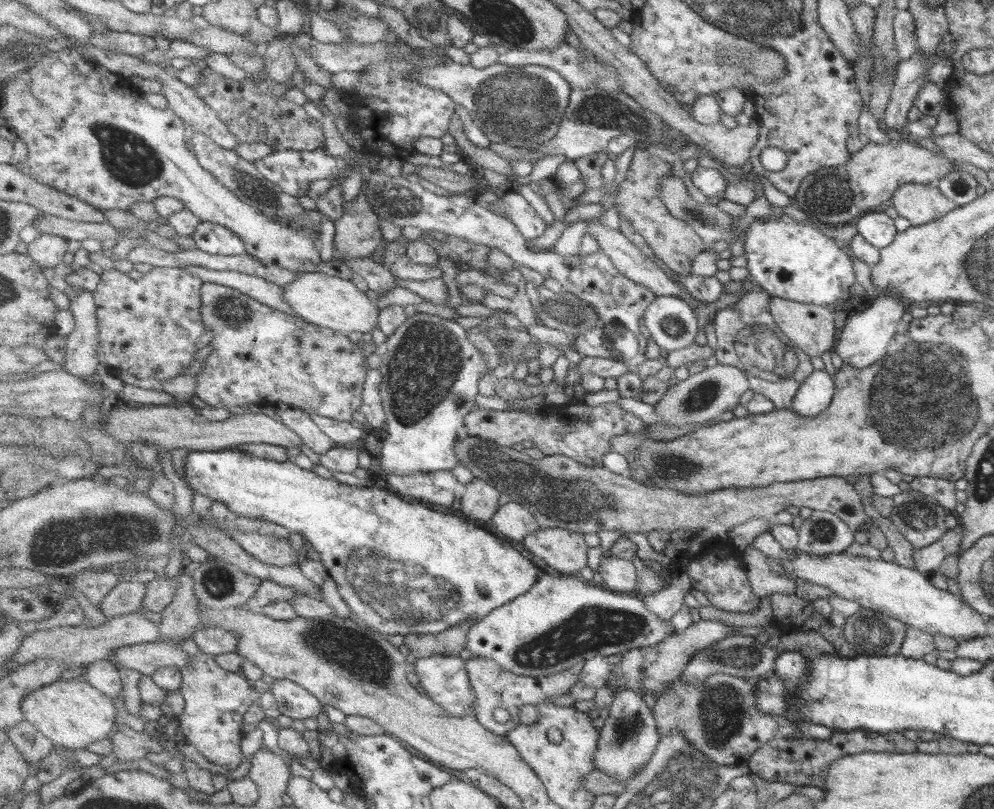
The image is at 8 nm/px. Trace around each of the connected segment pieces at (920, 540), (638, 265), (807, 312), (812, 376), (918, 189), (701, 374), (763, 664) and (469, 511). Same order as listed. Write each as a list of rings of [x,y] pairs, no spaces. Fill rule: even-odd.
[[[905,491],[894,495],[892,502],[897,511],[889,518],[916,549],[940,540],[949,530],[945,524],[948,512],[926,494]]]
[[[600,221],[598,223],[589,223],[590,234],[598,241],[601,251],[603,251],[614,264],[624,273],[626,276],[632,278],[640,284],[644,284],[648,288],[654,289],[657,295],[672,295],[682,296],[682,288],[676,280],[672,280],[652,258],[648,258],[628,236],[620,231],[620,229],[612,229],[608,226],[604,226]]]
[[[771,297],[769,299],[769,313],[778,325],[780,336],[796,349],[802,349],[809,357],[820,357],[827,350],[831,351],[836,345],[838,330],[834,327],[834,314],[828,307]]]
[[[813,369],[798,387],[790,409],[803,417],[816,416],[828,408],[834,397],[834,390],[830,374],[825,369]]]
[[[902,184],[889,203],[899,216],[910,221],[911,225],[920,226],[948,214],[957,206],[940,193],[935,184]]]
[[[717,363],[714,367],[703,366],[702,371],[692,372],[687,379],[670,387],[662,401],[656,404],[657,411],[663,418],[662,426],[668,424],[682,428],[686,424],[708,425],[708,420],[720,416],[722,412],[732,411],[740,396],[748,390],[749,380],[746,377],[742,367],[722,363]]]
[[[730,636],[725,638],[724,641],[719,641],[714,644],[713,647],[708,649],[698,649],[694,653],[694,659],[692,663],[686,669],[686,672],[682,676],[682,680],[688,684],[701,683],[707,676],[714,673],[728,673],[740,678],[746,678],[746,682],[752,682],[757,684],[760,676],[769,676],[773,674],[774,659],[778,658],[778,652],[783,650],[780,646],[770,648],[765,644],[756,642],[756,639],[752,636]]]
[[[475,477],[467,485],[467,493],[461,499],[462,510],[466,515],[478,520],[478,523],[490,526],[493,516],[501,509],[502,493],[491,482]]]

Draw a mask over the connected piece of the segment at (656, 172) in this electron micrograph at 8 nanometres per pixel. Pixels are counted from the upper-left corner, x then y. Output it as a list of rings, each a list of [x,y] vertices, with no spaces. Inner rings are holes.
[[[638,147],[630,166],[626,180],[620,184],[617,210],[621,216],[631,221],[631,224],[643,235],[654,253],[670,269],[682,276],[690,275],[696,256],[707,252],[706,242],[696,234],[694,227],[689,222],[672,214],[662,196],[662,179],[672,175],[674,166],[668,160],[656,156],[654,152],[648,152],[646,147]]]

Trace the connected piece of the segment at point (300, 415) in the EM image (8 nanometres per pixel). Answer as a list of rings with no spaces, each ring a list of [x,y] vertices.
[[[279,404],[277,411],[283,416],[283,421],[292,427],[303,439],[305,444],[319,455],[330,452],[336,442],[312,420],[305,410]]]

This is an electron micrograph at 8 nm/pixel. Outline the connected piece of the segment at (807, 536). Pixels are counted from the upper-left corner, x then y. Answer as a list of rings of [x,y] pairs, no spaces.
[[[813,510],[797,530],[798,548],[809,555],[843,553],[854,542],[853,530],[835,514]]]

